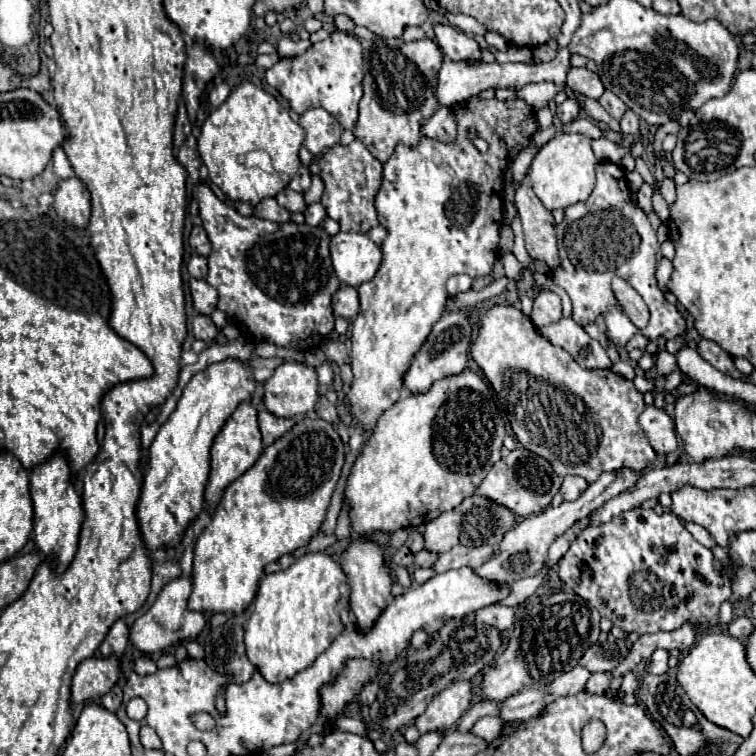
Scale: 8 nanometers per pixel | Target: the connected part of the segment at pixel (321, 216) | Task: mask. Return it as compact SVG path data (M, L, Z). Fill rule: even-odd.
M315 202L315 204L307 206L307 210L305 210L305 222L309 226L319 226L325 218L327 218L327 212L325 212L325 208L323 208L321 202Z

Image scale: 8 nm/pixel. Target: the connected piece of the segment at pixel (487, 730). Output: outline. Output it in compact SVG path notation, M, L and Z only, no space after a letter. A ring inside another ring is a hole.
M483 716L475 722L471 734L475 734L477 738L483 738L485 742L493 742L497 738L497 734L501 732L503 720L497 716Z

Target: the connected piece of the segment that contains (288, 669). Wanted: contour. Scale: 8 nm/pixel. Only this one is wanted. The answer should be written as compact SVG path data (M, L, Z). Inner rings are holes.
M321 552L301 556L295 564L291 564L283 572L265 574L259 584L257 598L255 598L255 610L245 624L245 648L247 648L249 662L271 684L293 678L297 672L313 664L313 660L321 652L325 652L329 644L345 630L341 616L345 612L345 622L349 622L349 614L345 608L347 598L349 598L349 586L345 582L345 574L341 572L339 564L331 556L321 554Z

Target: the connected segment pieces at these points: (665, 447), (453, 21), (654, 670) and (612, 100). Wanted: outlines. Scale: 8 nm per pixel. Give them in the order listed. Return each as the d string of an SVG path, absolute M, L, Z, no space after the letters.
M647 406L639 416L639 424L657 454L671 454L677 450L673 418L655 406Z
M444 14L448 17L450 25L459 28L467 35L471 34L484 36L486 33L488 33L487 28L485 28L483 24L481 24L471 16L464 14Z
M655 650L651 654L651 658L647 660L647 672L651 674L665 674L667 672L667 660L669 660L669 652L667 650Z
M605 90L605 94L599 98L599 104L607 110L607 114L611 114L615 120L621 120L623 114L627 112L627 106L623 100L619 100L613 92Z

